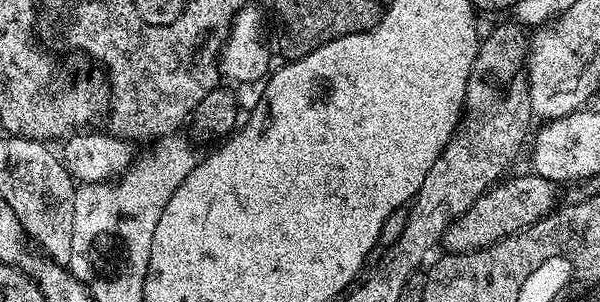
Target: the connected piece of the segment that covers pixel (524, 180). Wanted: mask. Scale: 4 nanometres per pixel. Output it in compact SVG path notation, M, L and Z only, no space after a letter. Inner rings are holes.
M534 174L515 176L512 180L507 179L500 179L486 192L482 192L477 202L473 202L473 206L469 206L465 214L461 214L443 231L441 244L442 247L447 247L444 249L448 253L478 252L481 248L488 248L501 242L506 236L512 236L533 226L538 220L556 211L557 185L554 180L541 178Z

